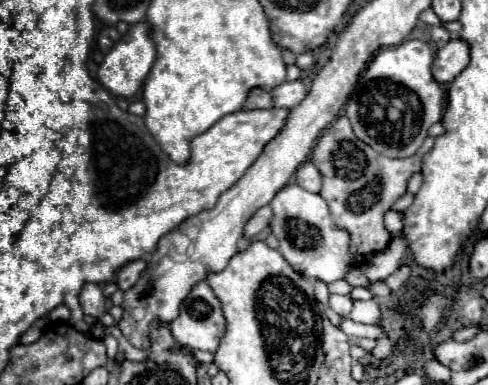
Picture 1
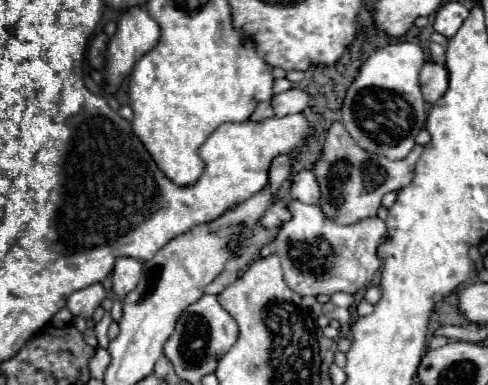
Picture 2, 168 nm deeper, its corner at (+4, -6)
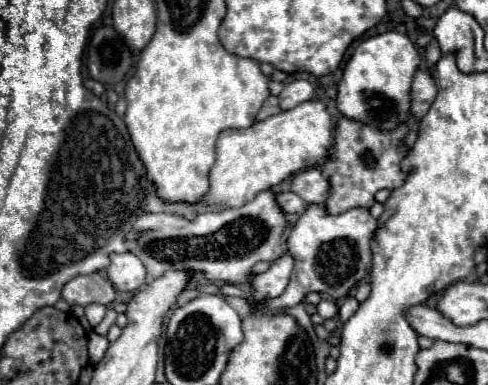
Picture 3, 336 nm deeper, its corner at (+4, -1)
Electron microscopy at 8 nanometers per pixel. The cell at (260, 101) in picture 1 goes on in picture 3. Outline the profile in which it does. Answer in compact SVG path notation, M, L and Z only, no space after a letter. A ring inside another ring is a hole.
M268 97L268 99L264 101L264 105L262 105L262 109L258 111L256 119L262 121L262 119L266 119L266 117L270 117L270 115L276 115L278 111L280 111L280 107L278 107L278 97Z

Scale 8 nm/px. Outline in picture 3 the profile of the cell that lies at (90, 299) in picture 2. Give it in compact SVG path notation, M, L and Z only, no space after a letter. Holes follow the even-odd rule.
M90 273L90 275L80 275L64 285L62 299L70 305L90 305L90 303L102 303L108 305L116 297L116 291L110 283L110 279L102 277L100 273Z

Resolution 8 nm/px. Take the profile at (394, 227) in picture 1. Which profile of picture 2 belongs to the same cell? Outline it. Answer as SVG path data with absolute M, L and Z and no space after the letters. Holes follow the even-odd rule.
M298 200L290 202L292 220L280 226L274 240L278 256L284 268L284 282L300 296L318 294L358 294L362 292L382 266L376 248L382 238L386 238L386 224L380 218L360 220L356 224L340 226L326 218L320 206L302 204Z

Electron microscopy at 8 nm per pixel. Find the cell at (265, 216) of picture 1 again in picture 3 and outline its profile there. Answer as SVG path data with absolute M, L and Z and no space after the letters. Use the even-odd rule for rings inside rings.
M288 191L288 193L280 193L276 197L276 203L278 207L284 211L284 213L302 213L304 207L306 207L306 201L300 199L296 193Z

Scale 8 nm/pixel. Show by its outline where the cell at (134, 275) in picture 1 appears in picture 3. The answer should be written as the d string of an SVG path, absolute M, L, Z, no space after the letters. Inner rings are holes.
M112 253L106 273L116 291L138 291L146 283L146 267L134 253Z

